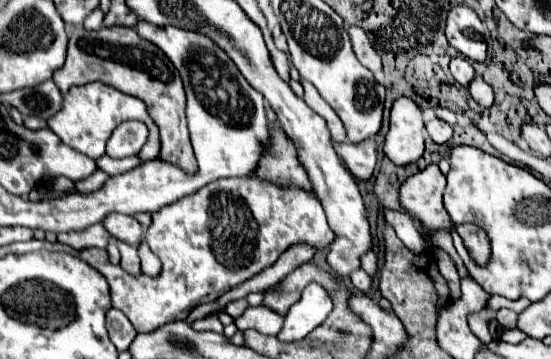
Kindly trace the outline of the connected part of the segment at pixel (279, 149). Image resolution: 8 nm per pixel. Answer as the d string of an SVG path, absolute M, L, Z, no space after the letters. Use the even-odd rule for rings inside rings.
M269 129L271 131L271 151L263 155L255 175L271 179L273 183L295 183L303 189L311 191L311 183L307 175L303 175L303 169L297 163L295 145L287 135L283 135L281 129Z

